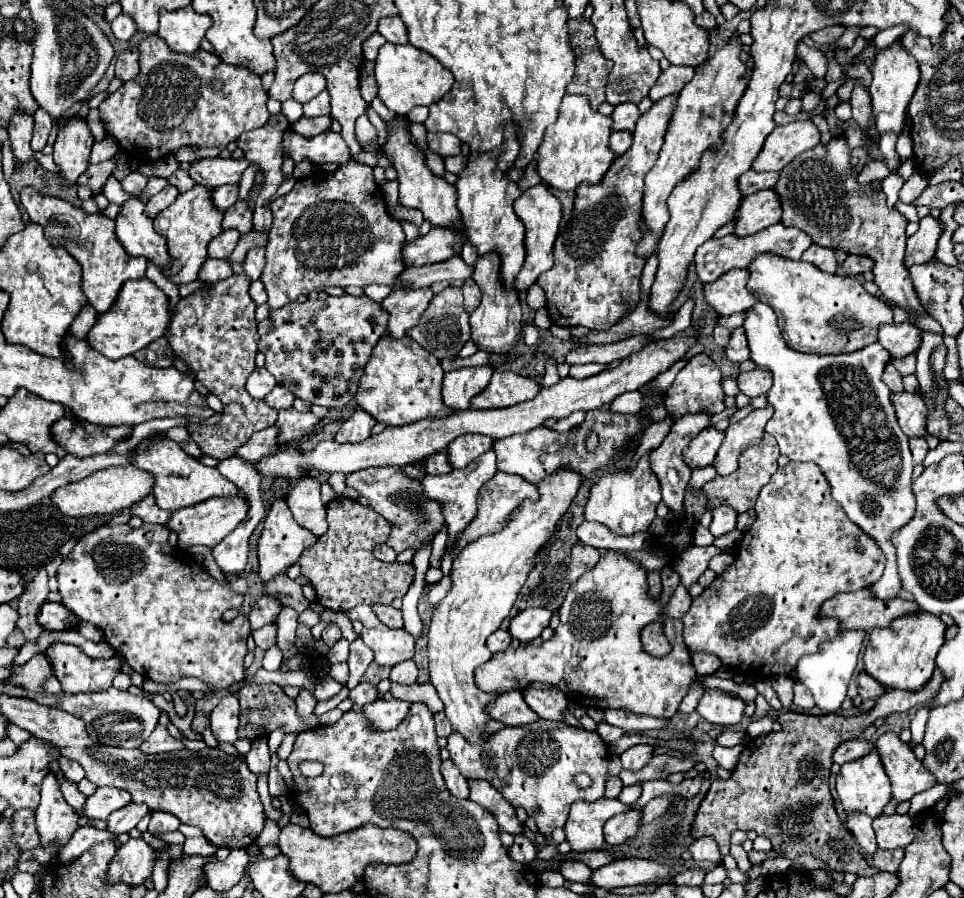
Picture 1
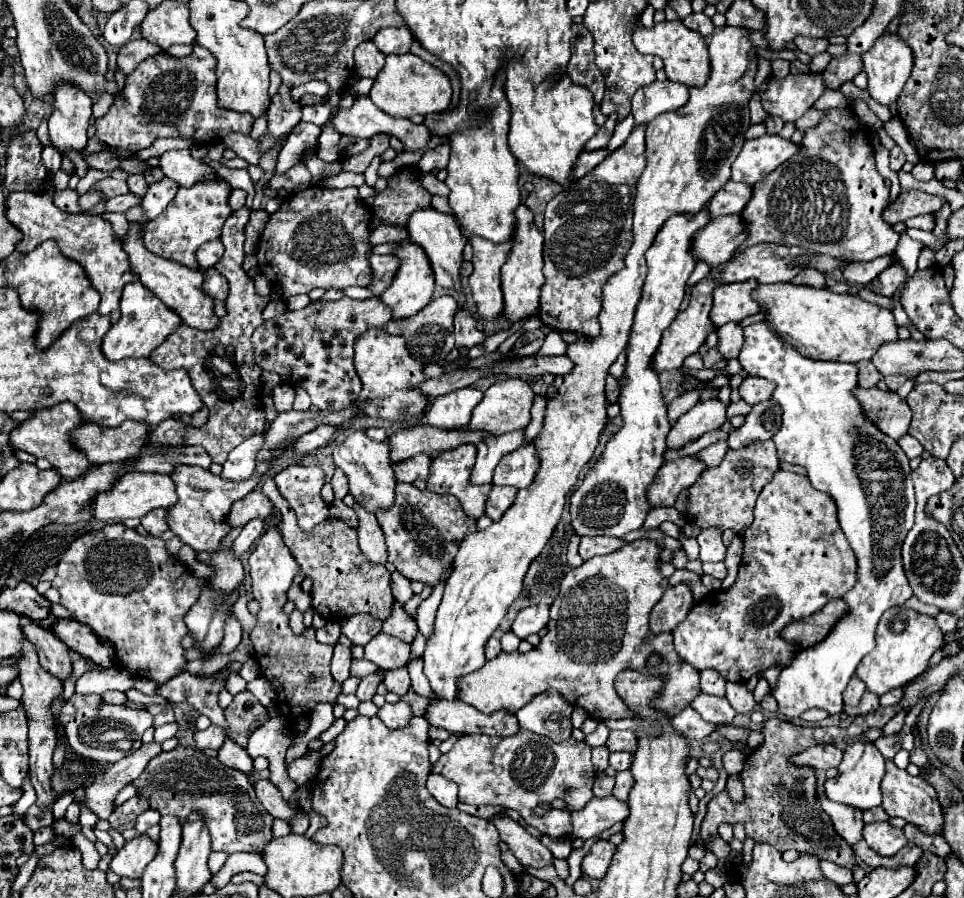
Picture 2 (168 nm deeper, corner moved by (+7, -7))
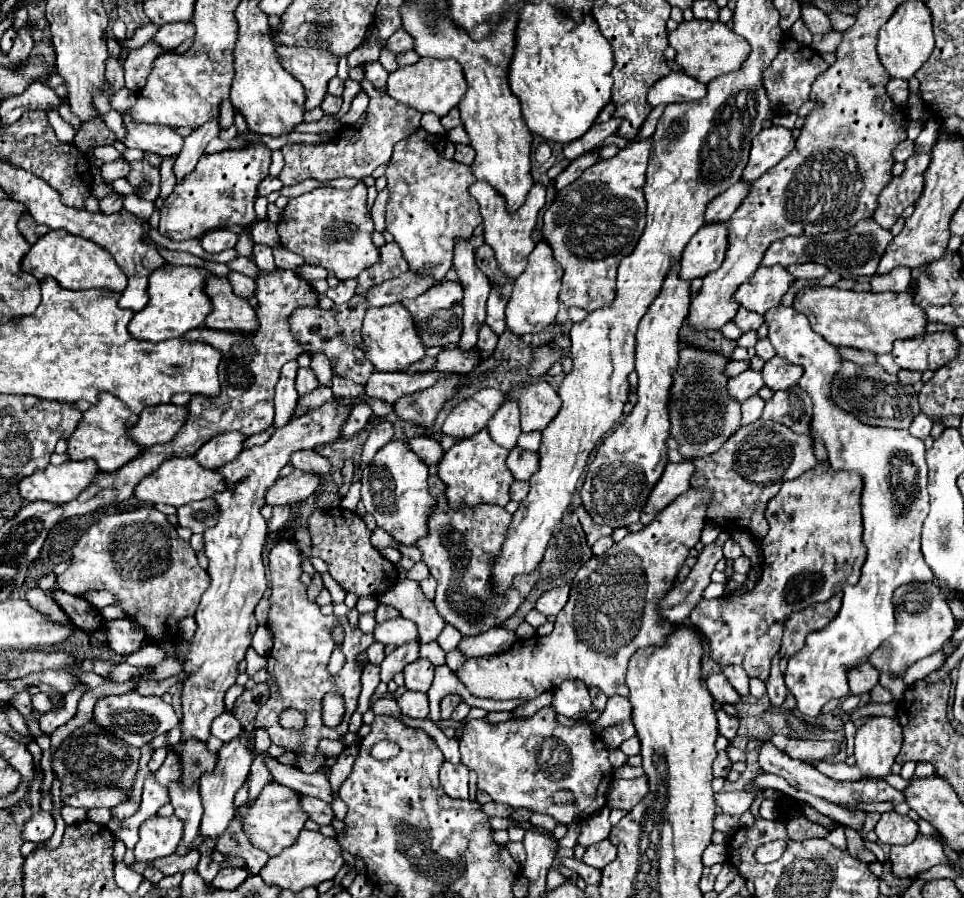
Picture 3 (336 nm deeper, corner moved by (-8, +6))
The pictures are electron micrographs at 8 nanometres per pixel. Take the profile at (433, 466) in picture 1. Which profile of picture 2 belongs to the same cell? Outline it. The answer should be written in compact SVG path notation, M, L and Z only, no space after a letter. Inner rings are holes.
M418 454L416 458L408 458L394 466L394 474L398 482L414 482L414 480L426 480L430 474L432 458L426 454Z

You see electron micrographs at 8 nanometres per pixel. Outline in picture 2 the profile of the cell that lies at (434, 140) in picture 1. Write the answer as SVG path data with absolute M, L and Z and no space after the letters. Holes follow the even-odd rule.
M436 146L434 150L428 150L422 160L418 162L420 172L430 172L430 170L442 170L446 168L450 158L450 146Z

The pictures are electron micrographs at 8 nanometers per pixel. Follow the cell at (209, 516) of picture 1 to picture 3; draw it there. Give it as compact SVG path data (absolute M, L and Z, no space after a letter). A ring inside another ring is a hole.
M295 469L291 475L281 477L275 481L275 485L267 491L267 505L293 505L309 495L313 495L319 487L319 475L317 473L303 473Z

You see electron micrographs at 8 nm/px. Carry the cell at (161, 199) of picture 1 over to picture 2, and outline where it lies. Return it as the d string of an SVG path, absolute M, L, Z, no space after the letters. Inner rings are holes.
M164 178L160 182L150 184L146 196L142 198L142 208L144 208L146 216L148 216L148 220L158 218L164 212L164 208L172 202L176 192L178 192L178 186L170 178Z

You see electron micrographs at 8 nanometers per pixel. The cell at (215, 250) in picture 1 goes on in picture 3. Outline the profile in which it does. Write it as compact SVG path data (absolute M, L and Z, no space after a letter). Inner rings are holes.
M221 229L221 231L209 231L201 237L201 247L207 251L207 253L221 253L225 249L231 249L235 247L237 243L237 235L227 231L227 229Z

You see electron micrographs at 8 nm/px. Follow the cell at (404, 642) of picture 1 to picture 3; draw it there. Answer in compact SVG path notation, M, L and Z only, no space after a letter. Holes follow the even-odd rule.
M395 617L395 619L387 619L383 623L377 623L373 635L375 635L375 641L379 641L383 645L397 645L397 647L419 639L415 623L409 619L403 619L403 617Z

